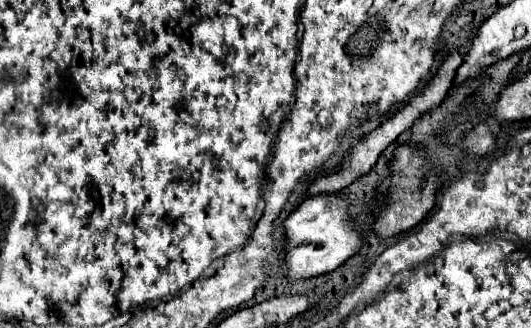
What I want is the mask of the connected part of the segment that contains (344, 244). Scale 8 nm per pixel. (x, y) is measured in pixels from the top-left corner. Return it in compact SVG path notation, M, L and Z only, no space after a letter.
M321 194L303 200L303 204L287 216L283 222L285 236L285 278L283 284L291 284L301 278L319 276L335 270L347 258L351 258L363 244L361 236L349 226L347 204L341 194Z

